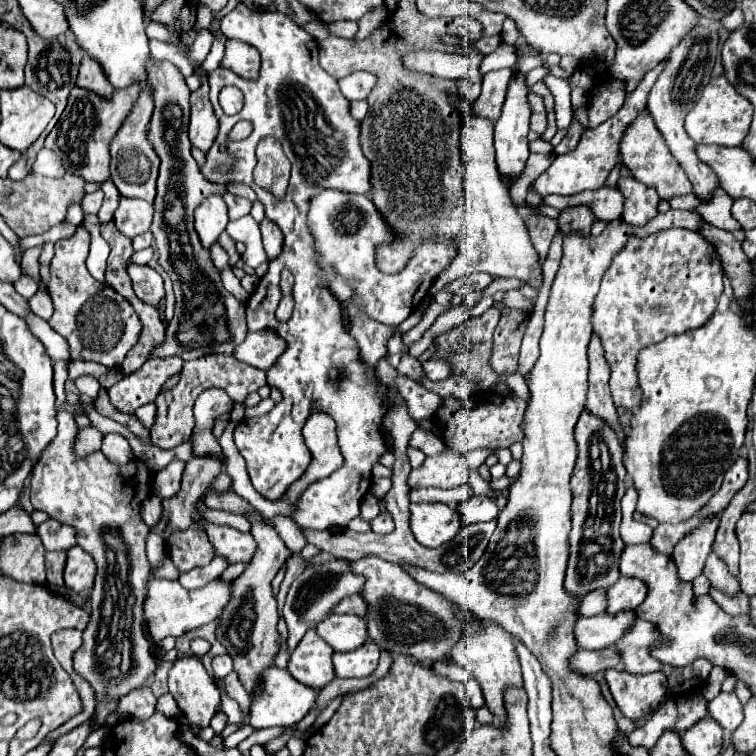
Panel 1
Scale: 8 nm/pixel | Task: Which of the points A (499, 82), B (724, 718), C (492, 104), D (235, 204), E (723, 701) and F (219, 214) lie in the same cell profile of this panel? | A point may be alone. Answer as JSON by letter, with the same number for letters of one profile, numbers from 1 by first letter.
{"A":1,"B":2,"C":1,"D":3,"E":2,"F":4}

